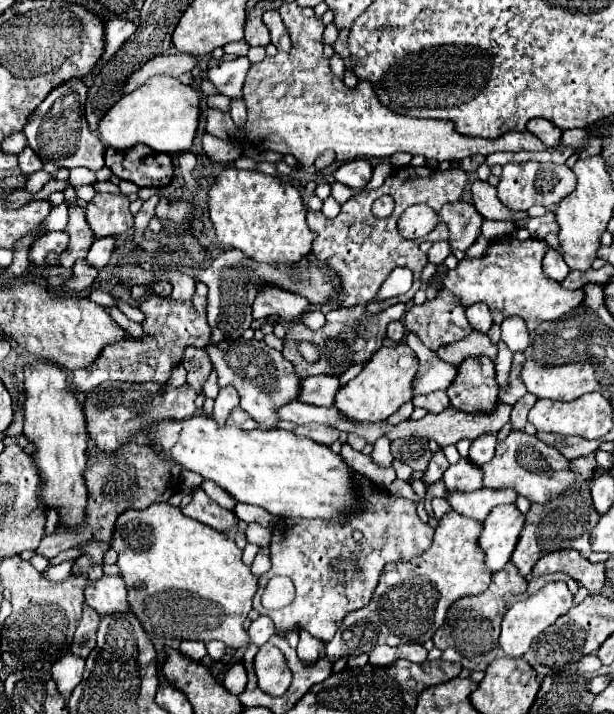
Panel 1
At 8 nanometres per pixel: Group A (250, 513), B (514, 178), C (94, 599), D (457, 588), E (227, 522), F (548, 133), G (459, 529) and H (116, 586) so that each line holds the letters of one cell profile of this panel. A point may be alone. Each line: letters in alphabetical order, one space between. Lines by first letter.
A
B
C H
D G
E
F

